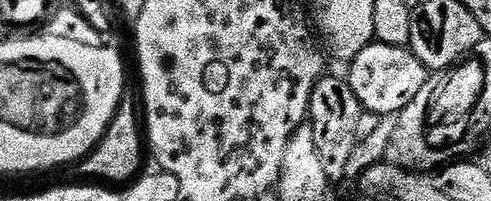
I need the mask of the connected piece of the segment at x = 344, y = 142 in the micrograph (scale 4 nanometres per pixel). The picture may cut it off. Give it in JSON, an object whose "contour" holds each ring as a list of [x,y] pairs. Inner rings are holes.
{"contour":[[[324,74],[317,82],[317,86],[311,95],[310,119],[315,120],[323,127],[324,137],[327,140],[337,142],[350,154],[351,159],[359,165],[360,169],[368,170],[374,164],[383,164],[387,159],[387,146],[389,132],[382,128],[380,117],[370,112],[353,94],[350,83],[339,76]]]}

